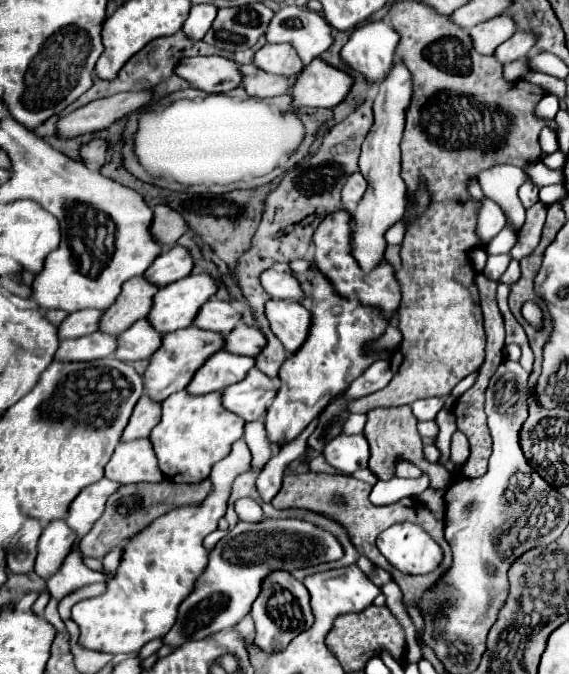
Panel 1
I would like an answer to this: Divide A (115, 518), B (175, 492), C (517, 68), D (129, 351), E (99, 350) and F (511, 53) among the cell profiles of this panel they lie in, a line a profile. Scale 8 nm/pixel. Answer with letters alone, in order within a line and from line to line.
A B
C
D
E
F

